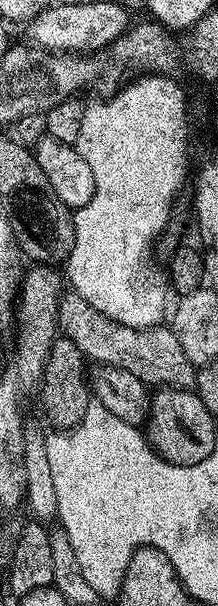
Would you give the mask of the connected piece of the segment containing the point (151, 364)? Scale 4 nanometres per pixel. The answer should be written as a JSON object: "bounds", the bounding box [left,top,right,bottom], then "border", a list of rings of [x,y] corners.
{"bounds":[58,291,197,389],"border":[[[70,291],[59,300],[58,327],[65,337],[80,347],[83,357],[129,371],[147,386],[189,389],[197,384],[197,368],[184,354],[179,339],[169,326],[136,329],[118,324],[96,311],[96,307],[89,305],[79,293]]]}

